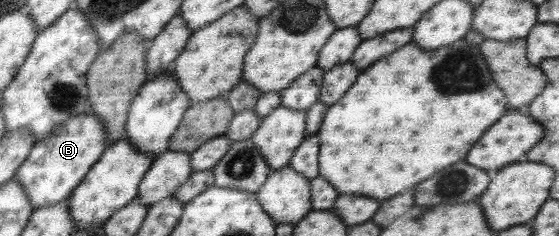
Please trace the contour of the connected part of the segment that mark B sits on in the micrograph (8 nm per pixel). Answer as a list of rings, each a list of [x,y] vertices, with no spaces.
[[[93,111],[67,119],[45,140],[35,143],[27,159],[17,168],[17,181],[23,185],[25,195],[33,209],[61,203],[70,198],[73,190],[81,183],[85,174],[97,163],[105,151],[105,129],[99,117]]]

